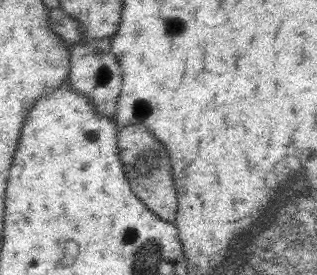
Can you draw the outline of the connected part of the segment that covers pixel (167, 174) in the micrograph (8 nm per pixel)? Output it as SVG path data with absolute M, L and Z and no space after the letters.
M141 123L128 124L125 128L119 129L117 144L131 191L161 220L173 223L177 218L177 189L166 146L152 136L149 129Z

